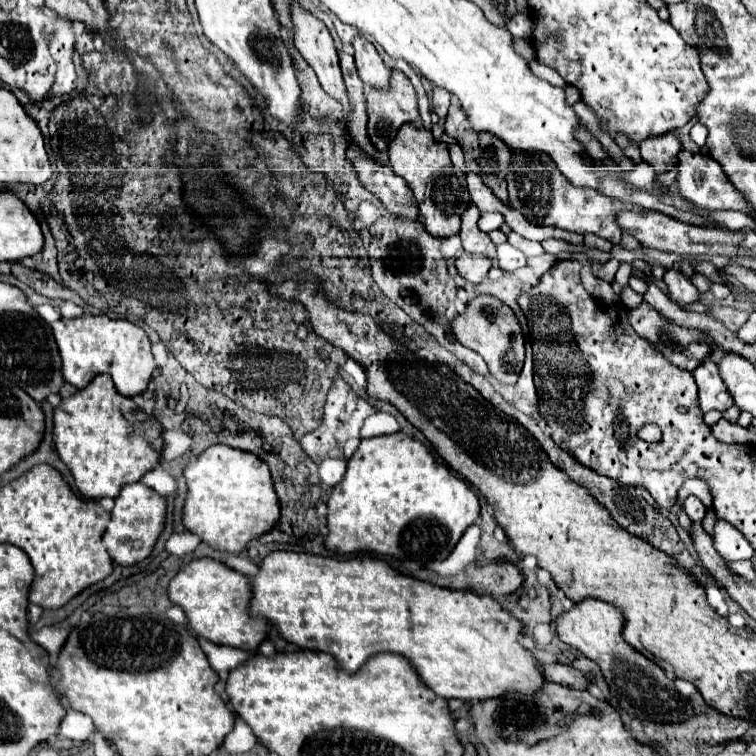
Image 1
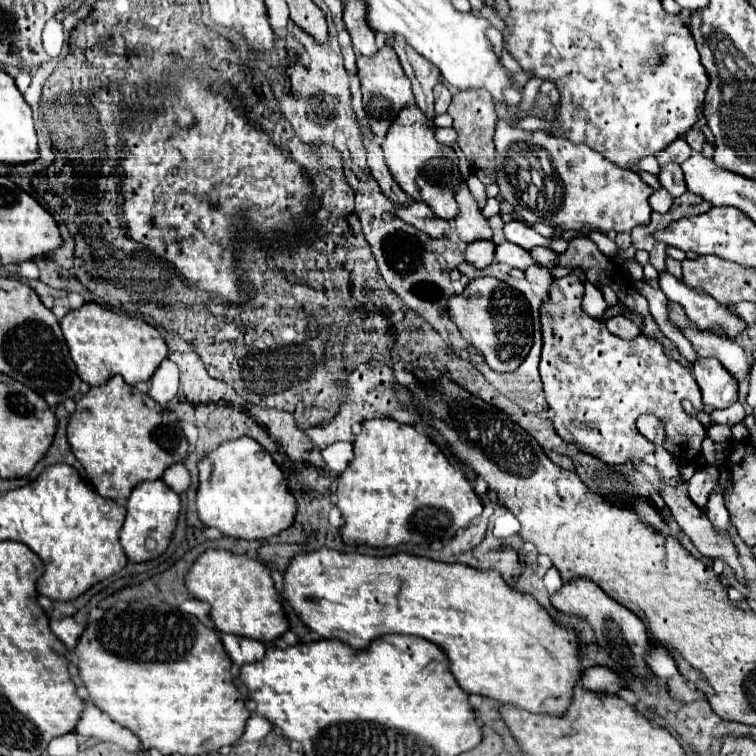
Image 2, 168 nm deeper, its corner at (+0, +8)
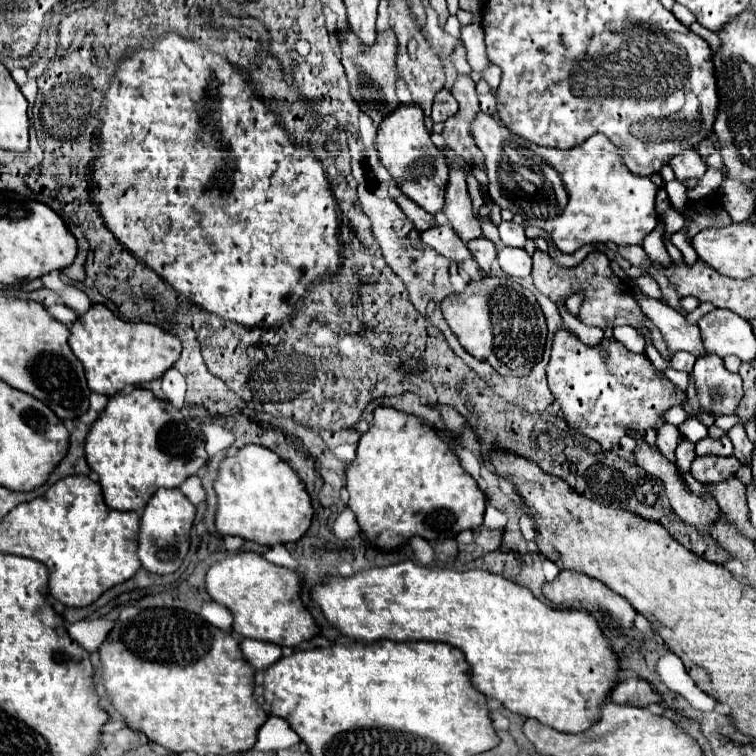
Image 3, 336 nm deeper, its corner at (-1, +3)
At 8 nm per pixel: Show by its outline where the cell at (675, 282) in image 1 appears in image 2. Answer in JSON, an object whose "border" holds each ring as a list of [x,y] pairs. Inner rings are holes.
{"border":[[[660,272],[660,288],[670,302],[678,302],[686,310],[686,316],[698,324],[700,330],[708,330],[710,326],[726,326],[726,336],[734,338],[746,326],[744,320],[728,312],[726,306],[718,304],[710,298],[710,294],[690,288],[670,272]]]}

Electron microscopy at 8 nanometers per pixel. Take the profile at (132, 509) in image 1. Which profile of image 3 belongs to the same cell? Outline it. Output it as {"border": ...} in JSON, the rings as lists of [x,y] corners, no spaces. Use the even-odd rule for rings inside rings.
{"border":[[[159,489],[147,503],[141,515],[139,559],[143,569],[155,575],[175,573],[189,551],[189,535],[195,519],[195,505],[179,489]]]}

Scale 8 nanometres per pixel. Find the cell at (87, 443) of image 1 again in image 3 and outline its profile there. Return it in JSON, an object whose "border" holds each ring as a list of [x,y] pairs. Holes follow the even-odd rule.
{"border":[[[149,389],[117,393],[91,425],[85,457],[99,473],[105,503],[117,511],[141,511],[161,487],[179,487],[207,465],[201,419],[185,417],[171,403],[157,399]]]}

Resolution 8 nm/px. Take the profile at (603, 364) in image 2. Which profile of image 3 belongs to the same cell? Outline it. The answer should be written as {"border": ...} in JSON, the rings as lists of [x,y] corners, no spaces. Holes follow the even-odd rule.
{"border":[[[569,331],[555,333],[547,379],[549,389],[565,413],[567,425],[601,443],[605,451],[617,447],[619,439],[627,435],[627,429],[639,433],[657,429],[665,423],[663,413],[673,405],[681,405],[685,399],[685,393],[665,379],[647,355],[631,353],[621,343],[607,339],[599,347],[587,347]]]}

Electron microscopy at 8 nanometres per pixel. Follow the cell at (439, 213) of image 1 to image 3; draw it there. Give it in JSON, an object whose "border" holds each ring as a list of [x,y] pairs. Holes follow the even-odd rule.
{"border":[[[399,105],[393,113],[389,113],[387,119],[383,119],[383,123],[377,127],[375,147],[379,151],[381,163],[391,173],[397,187],[409,199],[413,199],[419,207],[423,207],[431,215],[435,215],[443,209],[449,167],[447,167],[443,151],[439,147],[435,147],[431,141],[431,133],[427,131],[427,127],[423,123],[421,107]]]}

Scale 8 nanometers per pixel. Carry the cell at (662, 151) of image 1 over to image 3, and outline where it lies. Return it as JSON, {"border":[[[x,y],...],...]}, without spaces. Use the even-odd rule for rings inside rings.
{"border":[[[691,149],[691,151],[683,151],[681,155],[677,155],[675,159],[671,159],[669,163],[675,171],[675,177],[679,181],[687,181],[687,179],[701,179],[703,173],[707,171],[705,161],[701,159],[701,155]]]}

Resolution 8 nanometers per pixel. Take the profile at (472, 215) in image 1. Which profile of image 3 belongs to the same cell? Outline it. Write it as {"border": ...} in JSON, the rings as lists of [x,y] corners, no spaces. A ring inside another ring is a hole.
{"border":[[[447,159],[447,163],[449,163],[449,183],[445,189],[443,213],[449,219],[451,227],[459,233],[459,237],[465,243],[469,243],[471,239],[481,237],[481,225],[473,215],[473,205],[471,205],[463,171],[459,171],[451,163],[451,159]]]}

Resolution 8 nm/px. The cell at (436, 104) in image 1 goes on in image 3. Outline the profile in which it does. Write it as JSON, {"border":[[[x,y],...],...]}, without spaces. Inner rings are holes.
{"border":[[[441,89],[435,97],[435,103],[433,103],[433,121],[435,123],[445,123],[445,119],[453,117],[455,113],[457,113],[455,97],[451,95],[451,91]]]}

